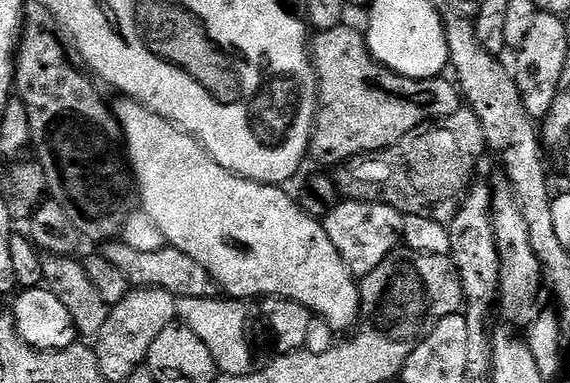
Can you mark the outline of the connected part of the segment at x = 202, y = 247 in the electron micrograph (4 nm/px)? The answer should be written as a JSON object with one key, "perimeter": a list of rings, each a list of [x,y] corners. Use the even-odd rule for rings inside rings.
{"perimeter":[[[129,98],[119,99],[119,104],[113,105],[112,111],[114,117],[118,119],[118,124],[122,128],[124,137],[124,148],[128,153],[134,183],[136,185],[136,196],[140,201],[141,211],[148,214],[148,218],[152,218],[152,222],[156,222],[156,226],[160,226],[160,234],[163,241],[169,247],[176,250],[184,250],[184,254],[188,254],[188,258],[200,262],[200,266],[204,266],[204,270],[208,270],[208,274],[214,279],[215,285],[227,297],[249,301],[249,296],[258,296],[257,298],[265,298],[268,296],[279,296],[282,300],[295,300],[300,302],[307,308],[317,319],[328,322],[328,326],[333,328],[335,333],[342,334],[345,328],[353,329],[360,320],[360,284],[359,281],[348,270],[348,266],[344,266],[344,258],[340,258],[340,254],[336,250],[336,246],[332,246],[332,238],[328,238],[323,221],[321,219],[309,216],[303,212],[298,205],[297,199],[293,195],[290,196],[282,186],[273,184],[261,184],[255,180],[246,180],[243,176],[237,176],[235,172],[229,172],[224,166],[212,159],[206,153],[206,149],[190,135],[189,132],[182,131],[176,124],[171,124],[169,120],[165,120],[163,116],[157,116],[151,108],[145,108],[136,100]]]}

